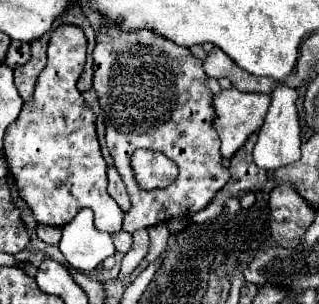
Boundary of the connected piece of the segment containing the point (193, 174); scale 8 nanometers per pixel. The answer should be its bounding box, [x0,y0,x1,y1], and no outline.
[93,21,231,233]

